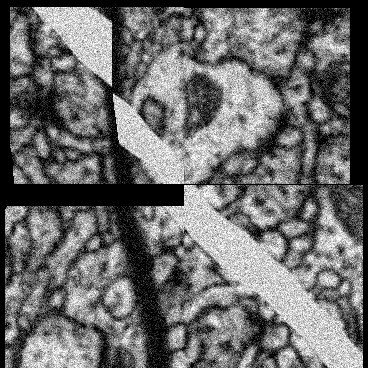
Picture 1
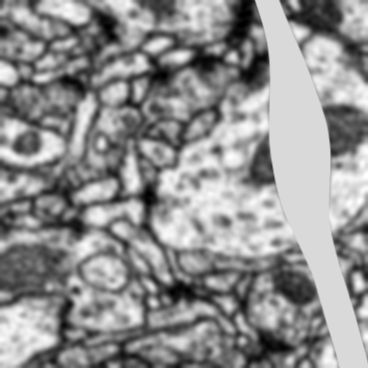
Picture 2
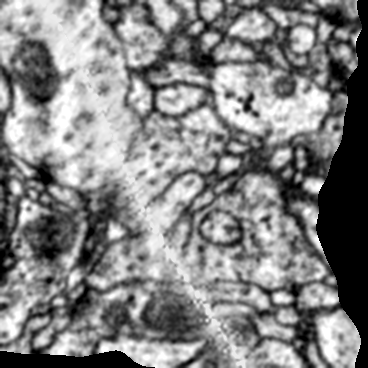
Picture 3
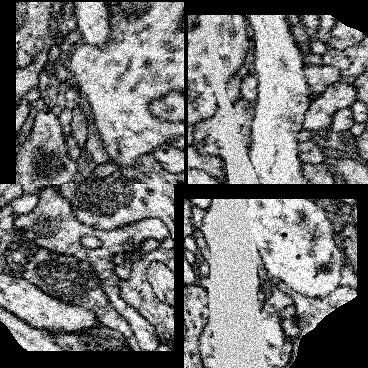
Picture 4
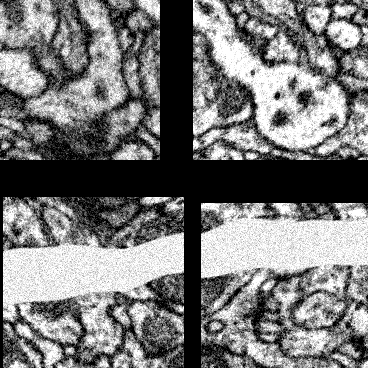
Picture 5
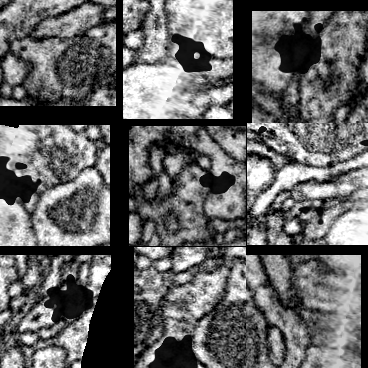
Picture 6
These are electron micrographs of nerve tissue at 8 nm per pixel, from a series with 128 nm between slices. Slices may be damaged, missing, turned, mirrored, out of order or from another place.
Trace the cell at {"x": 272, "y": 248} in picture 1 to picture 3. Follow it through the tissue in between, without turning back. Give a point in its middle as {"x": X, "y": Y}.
{"x": 251, "y": 26}

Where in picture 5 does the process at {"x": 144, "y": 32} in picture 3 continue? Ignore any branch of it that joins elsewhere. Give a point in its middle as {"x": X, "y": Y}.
{"x": 132, "y": 74}

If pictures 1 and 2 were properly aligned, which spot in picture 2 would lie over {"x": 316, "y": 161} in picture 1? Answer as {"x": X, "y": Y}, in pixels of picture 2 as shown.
{"x": 226, "y": 43}

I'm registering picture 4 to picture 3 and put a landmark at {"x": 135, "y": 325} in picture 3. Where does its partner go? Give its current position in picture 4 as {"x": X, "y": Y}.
{"x": 30, "y": 274}

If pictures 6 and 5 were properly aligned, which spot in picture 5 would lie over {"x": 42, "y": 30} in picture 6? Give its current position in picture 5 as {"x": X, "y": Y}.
{"x": 25, "y": 342}

